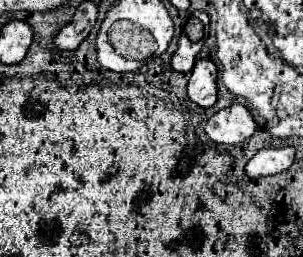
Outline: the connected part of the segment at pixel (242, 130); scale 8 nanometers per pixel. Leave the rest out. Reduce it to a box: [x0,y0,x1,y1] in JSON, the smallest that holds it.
[205,103,257,145]

